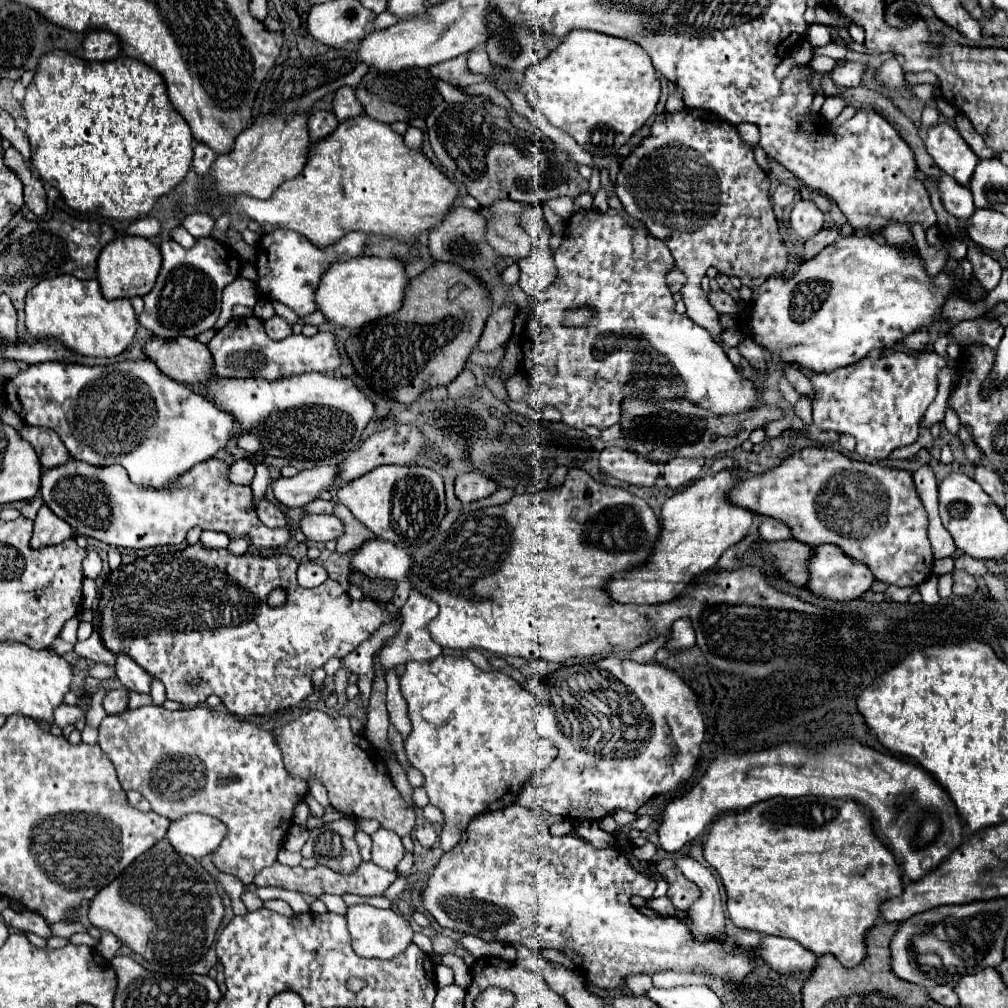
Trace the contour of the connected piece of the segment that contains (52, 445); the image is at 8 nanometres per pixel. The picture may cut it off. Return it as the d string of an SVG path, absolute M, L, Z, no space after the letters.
M24 425L20 429L20 437L24 441L28 441L38 457L40 457L40 465L44 469L52 469L52 467L58 467L62 463L66 463L70 459L66 447L62 445L60 437L56 433L52 433L50 429L40 429L40 427L30 427L30 425Z

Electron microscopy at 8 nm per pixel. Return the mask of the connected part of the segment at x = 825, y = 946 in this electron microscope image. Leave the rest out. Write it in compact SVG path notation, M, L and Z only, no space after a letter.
M774 797L742 813L718 817L704 841L704 859L718 871L726 895L728 915L740 929L798 941L808 951L834 955L844 967L856 967L864 955L864 933L880 917L880 903L902 893L901 871L892 853L876 839L870 819L858 803L828 797Z

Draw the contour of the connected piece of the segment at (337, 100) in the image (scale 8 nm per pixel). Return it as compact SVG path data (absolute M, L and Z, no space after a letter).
M344 87L344 89L336 91L332 105L334 105L334 113L336 113L338 121L352 119L352 117L358 117L360 113L364 113L364 109L362 109L360 101L356 99L352 87Z

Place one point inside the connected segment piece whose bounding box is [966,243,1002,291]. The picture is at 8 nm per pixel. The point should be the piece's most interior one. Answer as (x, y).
(987, 271)

